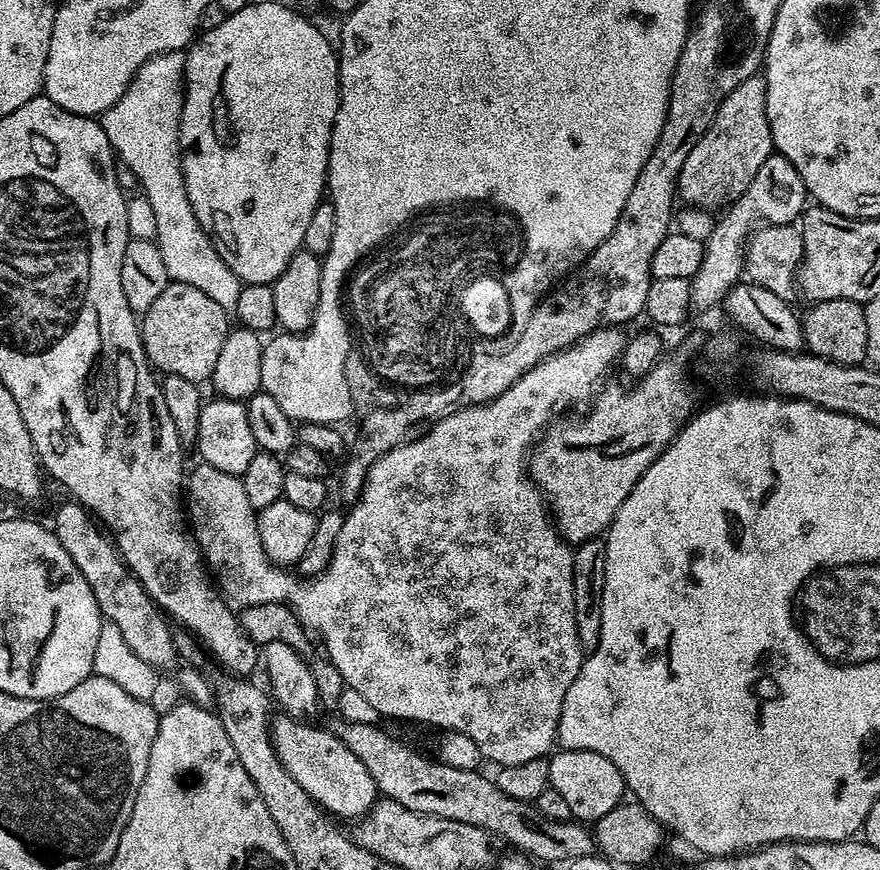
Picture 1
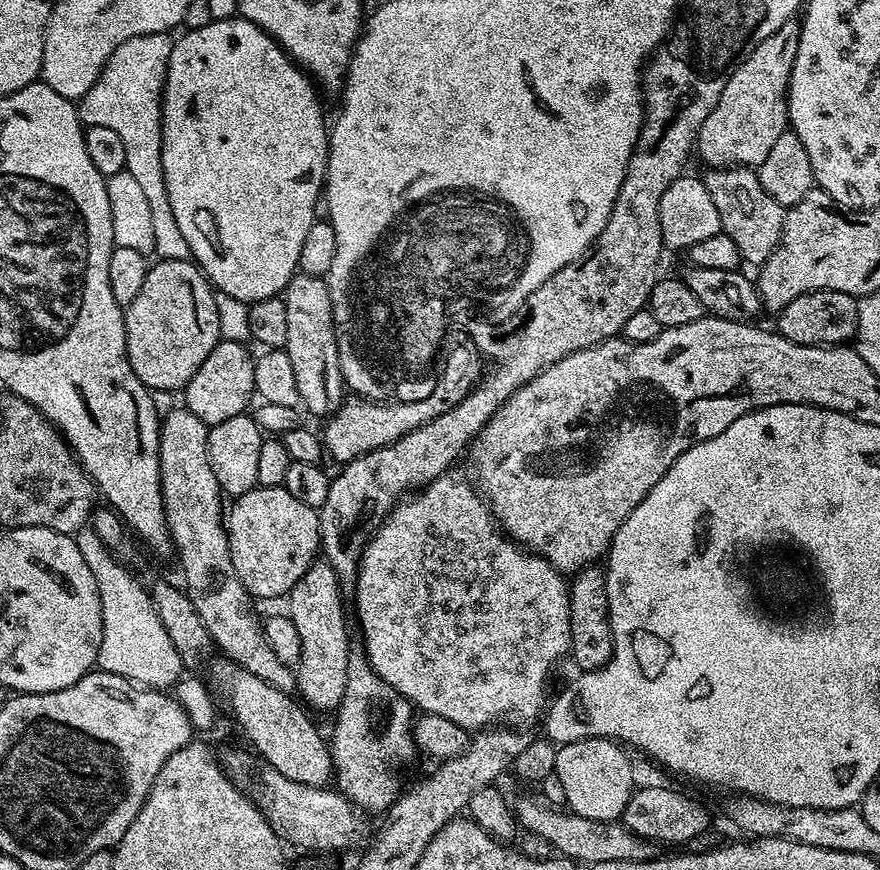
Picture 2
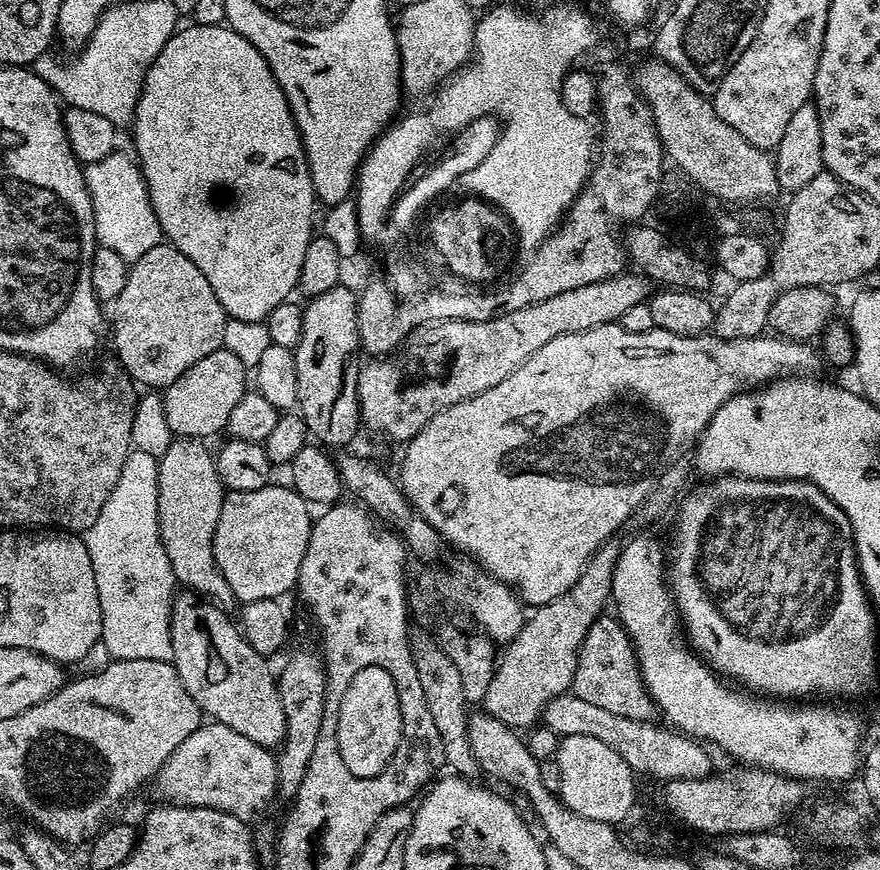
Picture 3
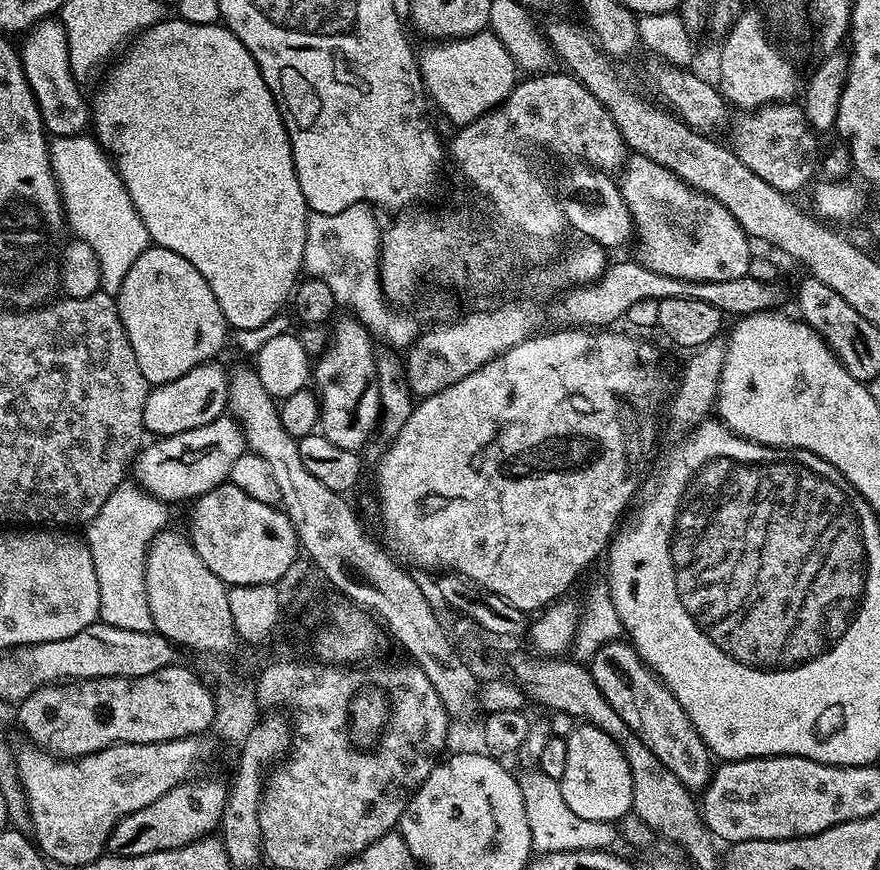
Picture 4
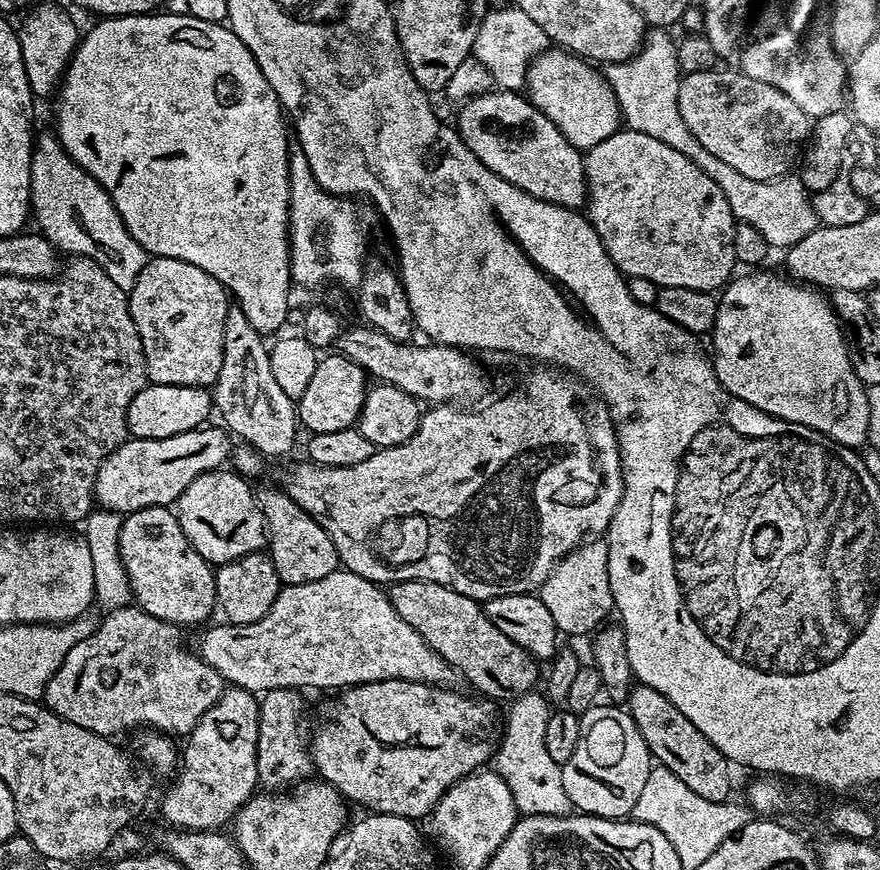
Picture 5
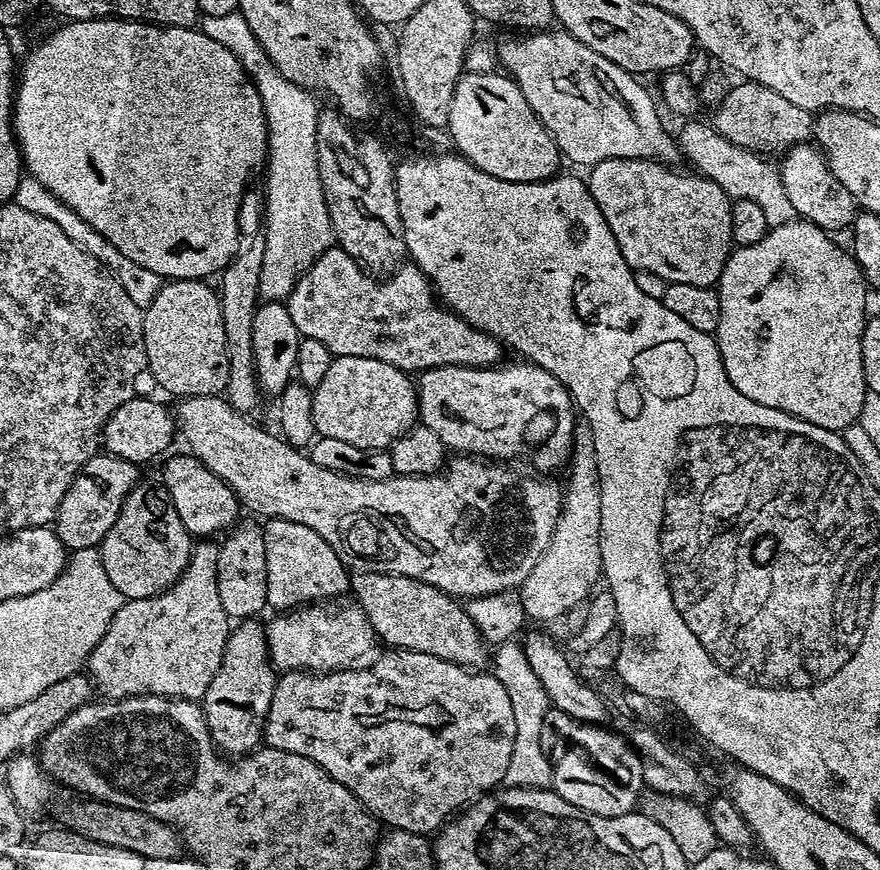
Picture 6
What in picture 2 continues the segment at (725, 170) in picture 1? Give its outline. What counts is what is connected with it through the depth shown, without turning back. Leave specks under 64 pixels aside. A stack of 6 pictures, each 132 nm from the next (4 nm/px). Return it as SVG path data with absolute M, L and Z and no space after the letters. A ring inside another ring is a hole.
M795 19L785 22L766 42L762 42L730 74L718 106L710 110L706 122L702 122L696 136L695 151L700 152L709 169L735 168L743 166L755 169L766 162L766 154L774 147L774 142L782 138L788 123L788 79L798 54L800 25Z

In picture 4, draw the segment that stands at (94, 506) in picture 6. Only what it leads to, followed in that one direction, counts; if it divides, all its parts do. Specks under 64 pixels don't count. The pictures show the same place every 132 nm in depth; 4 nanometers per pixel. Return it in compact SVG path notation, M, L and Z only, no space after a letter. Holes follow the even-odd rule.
M225 414L214 418L214 422L206 422L206 426L198 426L194 430L186 430L182 434L161 436L145 443L134 461L134 480L154 498L163 500L169 506L175 506L179 500L192 502L197 496L206 494L225 483L230 470L234 467L234 461L245 451L244 432L240 429L240 423L236 421L235 416Z

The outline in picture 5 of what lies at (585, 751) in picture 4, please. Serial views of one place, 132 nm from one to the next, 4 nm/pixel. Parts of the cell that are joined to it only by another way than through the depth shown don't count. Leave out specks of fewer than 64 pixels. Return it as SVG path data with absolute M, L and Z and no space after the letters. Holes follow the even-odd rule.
M593 706L578 716L574 754L560 769L573 809L589 816L619 820L631 813L654 767L652 752L638 734L632 715L620 706Z

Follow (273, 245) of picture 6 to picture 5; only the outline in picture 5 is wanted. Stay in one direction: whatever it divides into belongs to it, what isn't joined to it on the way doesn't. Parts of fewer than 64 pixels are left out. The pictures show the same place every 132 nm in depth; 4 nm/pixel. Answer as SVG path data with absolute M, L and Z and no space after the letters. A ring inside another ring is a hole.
M299 150L288 157L288 246L293 285L345 284L355 289L364 277L364 228L349 201L329 195L314 182L310 162Z

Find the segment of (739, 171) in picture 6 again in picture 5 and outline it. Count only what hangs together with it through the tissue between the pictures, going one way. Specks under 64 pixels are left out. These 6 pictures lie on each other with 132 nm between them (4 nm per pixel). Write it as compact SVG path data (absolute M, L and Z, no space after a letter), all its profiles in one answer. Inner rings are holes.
M662 28L653 29L647 35L645 45L639 54L632 56L626 62L605 65L604 75L616 94L625 125L633 132L648 134L652 138L673 147L674 150L678 150L679 153L686 154L703 172L710 174L710 178L714 178L714 182L718 182L722 194L726 194L726 200L730 202L730 210L736 215L739 223L749 224L758 230L758 233L773 249L787 250L793 248L798 242L802 242L802 238L806 238L806 234L810 234L818 227L815 208L812 205L813 197L808 189L804 188L803 182L795 175L789 174L783 179L768 181L755 181L752 178L746 178L738 170L734 170L732 166L728 166L726 162L722 162L714 154L710 154L698 142L698 138L690 133L686 120L682 118L681 108L678 104L682 81L679 51L675 39L672 40L665 32L667 31Z

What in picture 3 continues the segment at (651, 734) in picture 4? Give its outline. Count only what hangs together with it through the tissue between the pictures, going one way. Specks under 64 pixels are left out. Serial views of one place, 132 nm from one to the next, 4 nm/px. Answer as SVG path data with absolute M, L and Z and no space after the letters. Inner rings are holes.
M612 614L599 616L594 626L590 626L580 647L578 666L574 670L570 691L578 698L586 698L586 702L594 706L602 706L602 710L611 710L614 714L622 714L635 720L652 722L658 716L657 706L652 701L652 694L640 672L632 639L619 619Z

